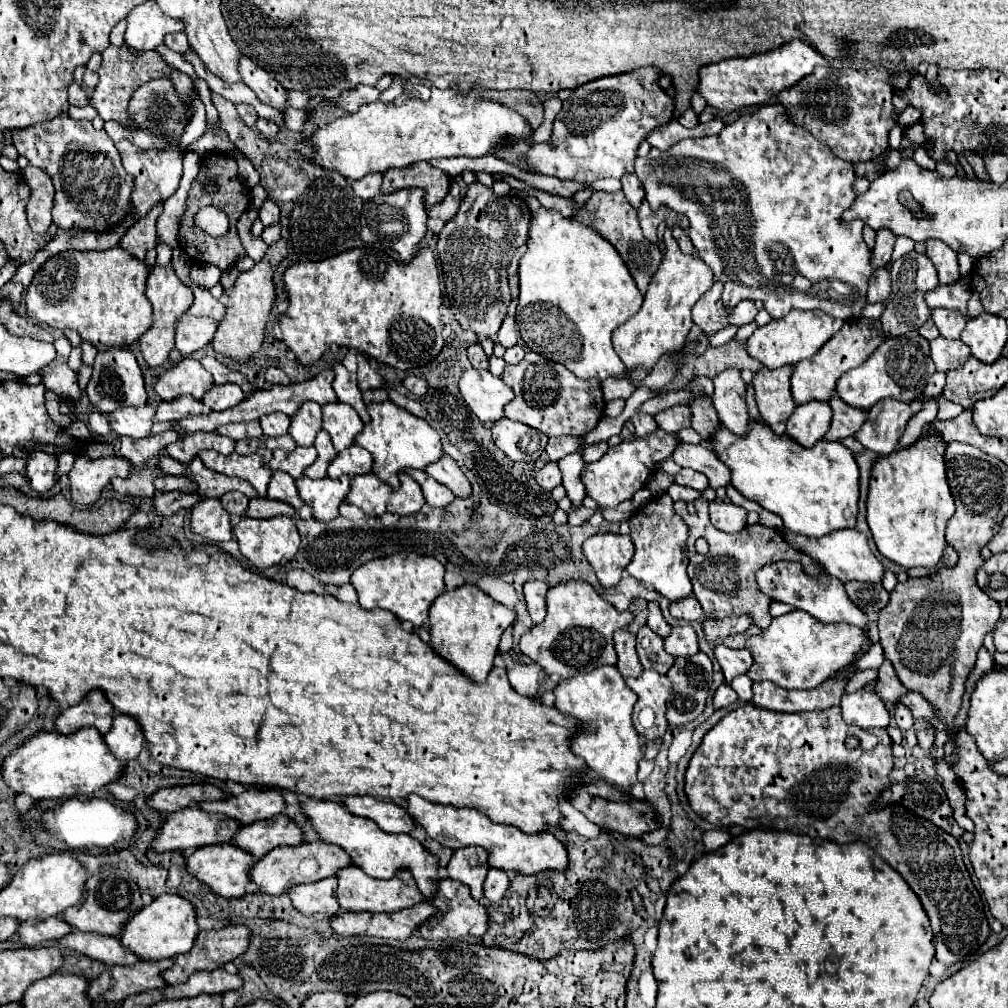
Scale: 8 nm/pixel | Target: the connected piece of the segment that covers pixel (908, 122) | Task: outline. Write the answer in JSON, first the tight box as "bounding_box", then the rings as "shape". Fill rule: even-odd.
{"bounding_box":[898,106,920,128],"shape":[[[908,106],[900,116],[898,116],[898,126],[902,126],[902,128],[908,128],[908,126],[912,126],[912,124],[916,124],[920,120],[920,112],[916,110],[916,108],[912,108],[912,106]]]}

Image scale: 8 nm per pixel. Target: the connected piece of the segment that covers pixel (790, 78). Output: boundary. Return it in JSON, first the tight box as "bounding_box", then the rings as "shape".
{"bounding_box":[698,40,830,112],"shape":[[[792,40],[786,44],[786,48],[780,46],[772,52],[754,54],[750,58],[730,58],[700,68],[698,92],[706,98],[708,106],[726,112],[734,112],[746,106],[764,106],[782,90],[792,88],[802,78],[810,76],[810,72],[814,72],[816,66],[830,68],[830,62],[804,40]]]}

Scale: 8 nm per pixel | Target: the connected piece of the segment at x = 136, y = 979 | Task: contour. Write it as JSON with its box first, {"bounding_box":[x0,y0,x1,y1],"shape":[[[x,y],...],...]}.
{"bounding_box":[88,960,172,1002],"shape":[[[138,960],[134,966],[112,966],[108,968],[100,978],[90,982],[88,996],[92,1002],[122,1002],[126,996],[140,994],[152,988],[166,988],[166,982],[162,980],[162,972],[172,966],[172,960]]]}

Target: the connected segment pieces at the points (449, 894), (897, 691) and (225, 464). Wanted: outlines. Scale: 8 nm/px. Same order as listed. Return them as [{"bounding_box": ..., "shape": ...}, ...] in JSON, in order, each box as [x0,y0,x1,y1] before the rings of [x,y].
[{"bounding_box":[418,880,488,940],"shape":[[[440,880],[438,882],[438,894],[432,900],[432,904],[436,904],[440,908],[440,914],[430,918],[426,924],[422,924],[418,928],[418,934],[422,938],[432,940],[432,936],[436,938],[462,938],[462,936],[484,936],[484,932],[488,930],[488,912],[480,902],[474,902],[474,898],[470,896],[470,888],[466,888],[462,882],[456,880]]]},{"bounding_box":[876,660,908,706],"shape":[[[884,660],[884,664],[878,670],[878,680],[876,680],[876,694],[880,694],[880,698],[884,702],[890,702],[890,706],[900,702],[900,696],[904,696],[908,690],[904,688],[904,684],[898,680],[894,666],[890,666],[890,660]]]},{"bounding_box":[200,450,272,498],"shape":[[[204,450],[200,452],[200,460],[204,462],[206,468],[214,472],[220,472],[226,476],[238,476],[246,480],[258,492],[260,498],[266,498],[266,488],[272,478],[272,470],[260,452],[248,454],[248,456],[240,456],[236,452],[230,456],[222,456],[214,450]]]}]

